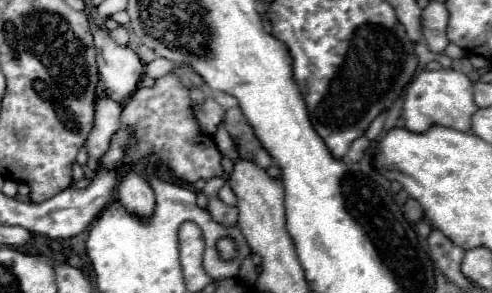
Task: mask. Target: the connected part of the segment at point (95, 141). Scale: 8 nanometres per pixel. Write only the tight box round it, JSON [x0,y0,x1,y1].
[85,94,123,172]

